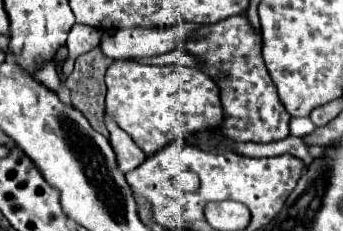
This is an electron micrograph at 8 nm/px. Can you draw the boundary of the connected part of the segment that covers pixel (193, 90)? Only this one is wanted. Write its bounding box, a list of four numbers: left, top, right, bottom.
[106,60,222,156]

